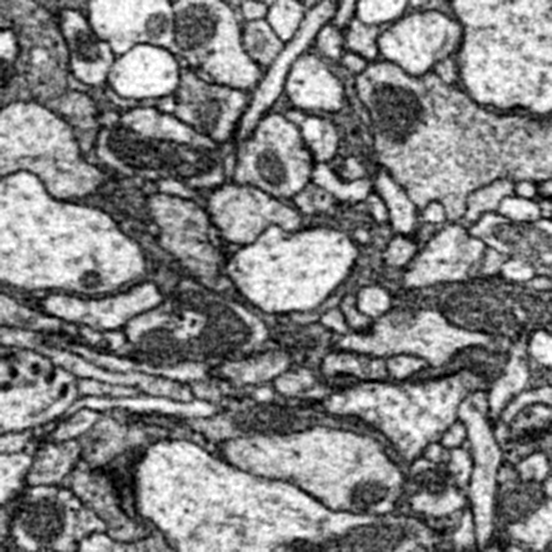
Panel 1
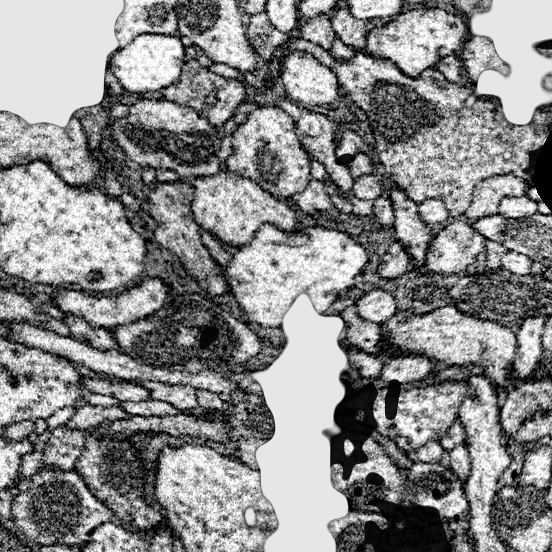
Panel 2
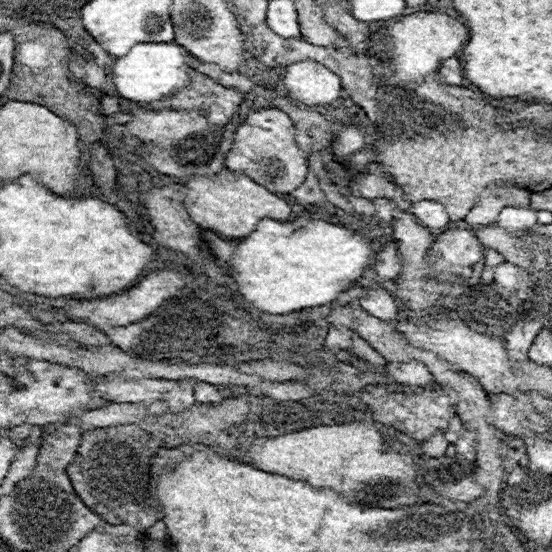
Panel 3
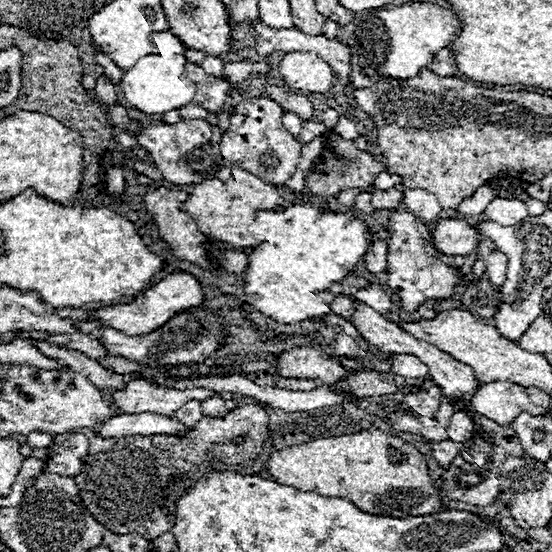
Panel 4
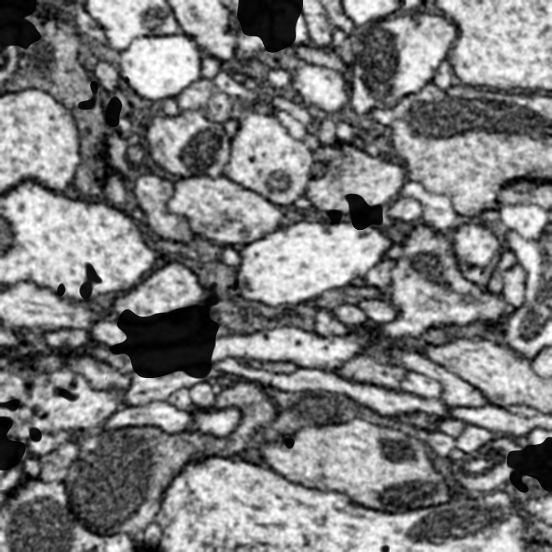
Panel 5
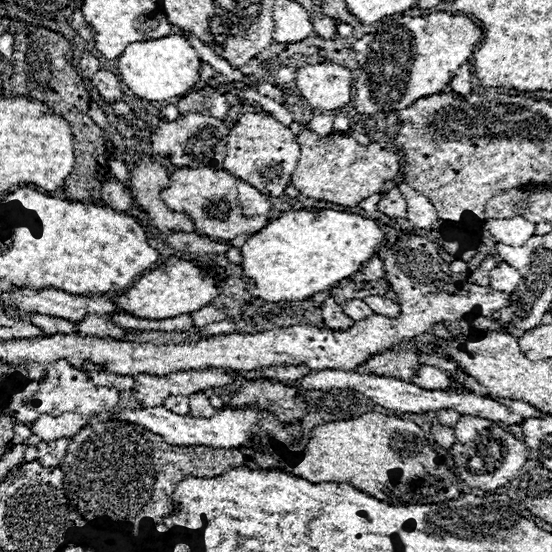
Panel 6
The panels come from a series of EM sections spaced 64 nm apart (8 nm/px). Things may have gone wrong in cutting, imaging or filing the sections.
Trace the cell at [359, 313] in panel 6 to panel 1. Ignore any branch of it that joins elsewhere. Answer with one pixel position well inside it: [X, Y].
[334, 319]

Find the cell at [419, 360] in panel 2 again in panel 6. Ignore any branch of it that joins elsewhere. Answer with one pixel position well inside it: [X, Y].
[429, 378]

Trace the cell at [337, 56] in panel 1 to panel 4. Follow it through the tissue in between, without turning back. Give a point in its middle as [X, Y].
[307, 20]

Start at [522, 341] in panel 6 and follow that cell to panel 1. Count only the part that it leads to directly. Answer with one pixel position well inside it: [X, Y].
[547, 349]

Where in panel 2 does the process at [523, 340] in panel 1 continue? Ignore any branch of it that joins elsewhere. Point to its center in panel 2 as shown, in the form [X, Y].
[529, 348]

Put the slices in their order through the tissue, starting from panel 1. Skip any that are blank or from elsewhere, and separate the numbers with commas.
1, 2, 3, 4, 5, 6

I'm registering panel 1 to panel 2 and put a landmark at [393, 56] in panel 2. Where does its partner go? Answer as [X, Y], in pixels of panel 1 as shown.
[396, 60]

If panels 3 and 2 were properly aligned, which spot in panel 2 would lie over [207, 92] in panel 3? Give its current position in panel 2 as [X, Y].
[209, 85]

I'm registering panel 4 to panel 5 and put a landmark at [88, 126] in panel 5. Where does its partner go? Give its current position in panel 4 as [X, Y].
[90, 142]

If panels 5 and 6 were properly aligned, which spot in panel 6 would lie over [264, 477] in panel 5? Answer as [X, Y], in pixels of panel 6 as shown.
[270, 479]

